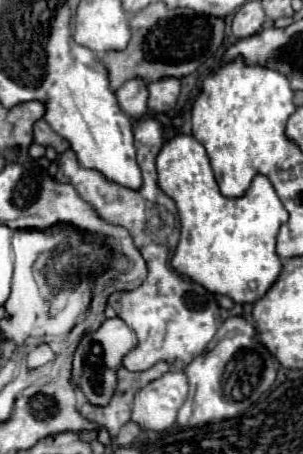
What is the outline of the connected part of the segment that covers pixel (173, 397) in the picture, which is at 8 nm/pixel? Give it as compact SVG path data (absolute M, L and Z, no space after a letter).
M166 372L134 396L132 422L136 422L142 430L162 432L174 424L186 396L188 380L184 372Z

